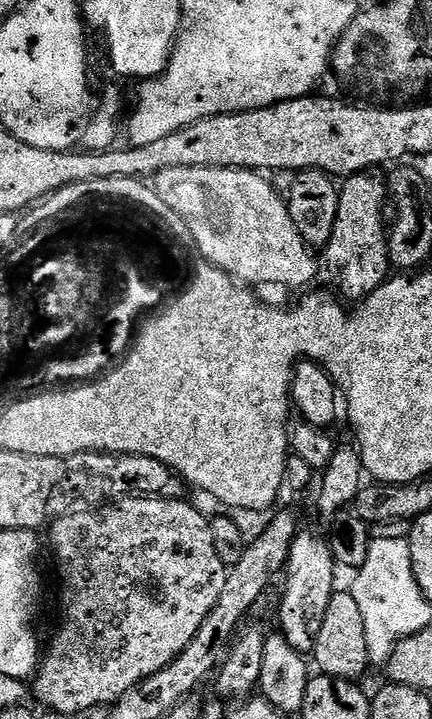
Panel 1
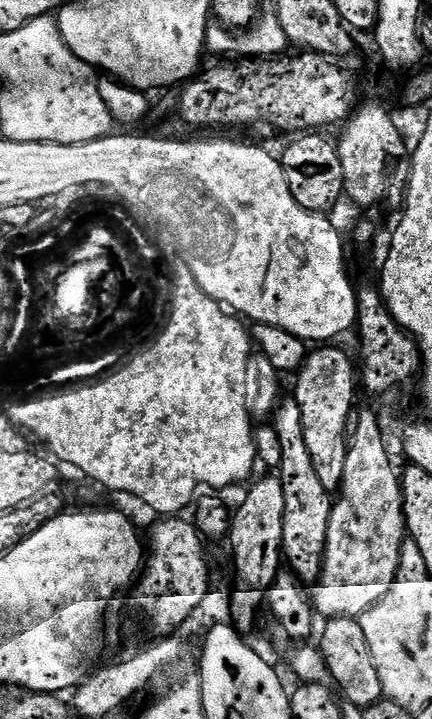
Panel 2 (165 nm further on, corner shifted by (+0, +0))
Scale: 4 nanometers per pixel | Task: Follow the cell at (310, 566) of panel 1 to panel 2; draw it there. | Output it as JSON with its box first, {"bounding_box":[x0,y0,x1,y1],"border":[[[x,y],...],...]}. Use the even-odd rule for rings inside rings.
{"bounding_box":[274,398,334,586],"border":[[[294,398],[281,399],[274,408],[274,427],[282,441],[282,462],[278,475],[282,494],[286,498],[286,514],[282,522],[282,560],[305,586],[315,585],[324,569],[326,530],[330,530],[330,514],[334,503],[333,493],[322,486],[310,458],[302,428],[302,411]]]}

